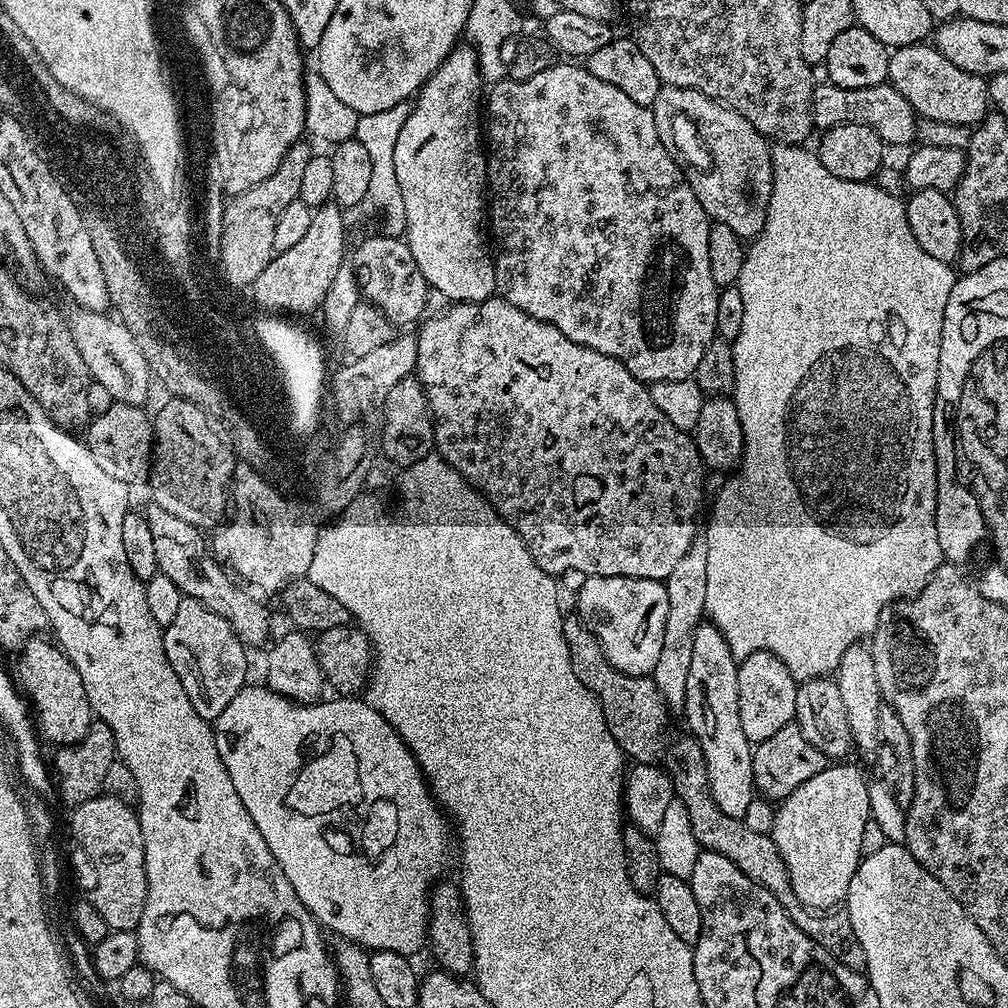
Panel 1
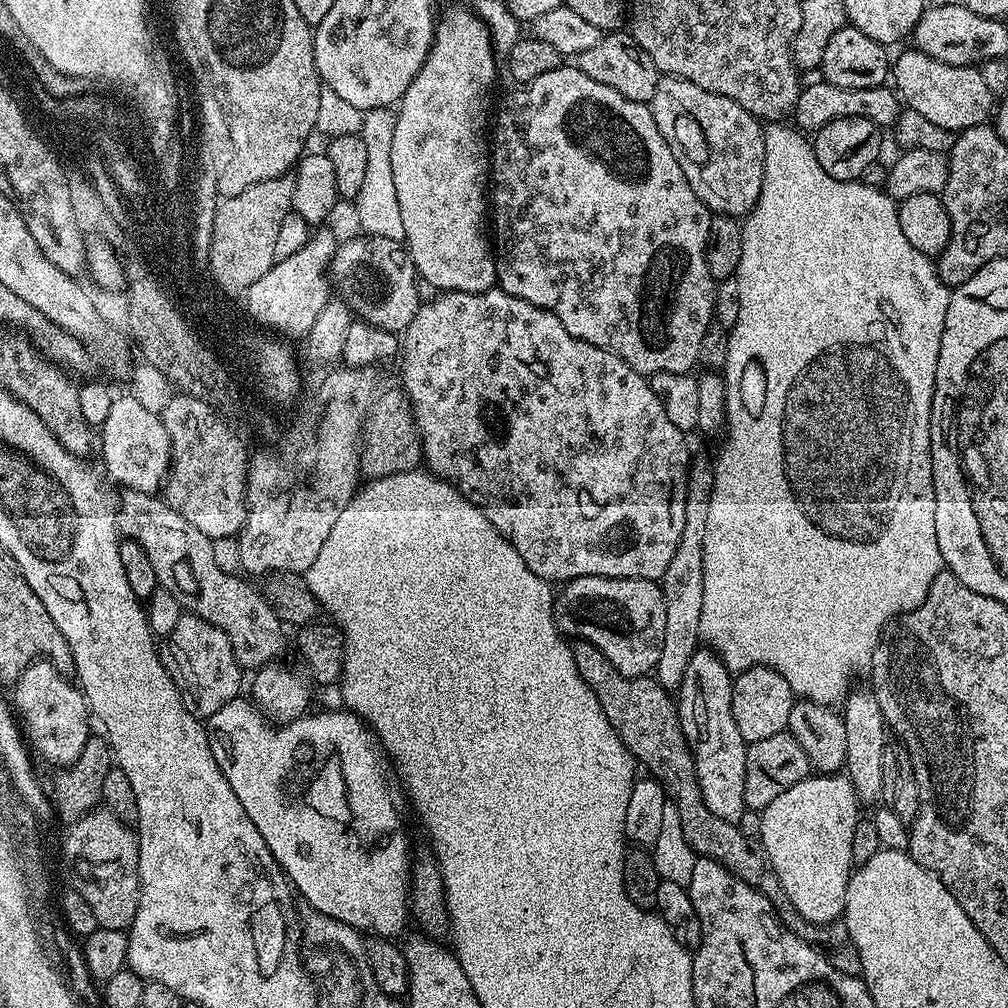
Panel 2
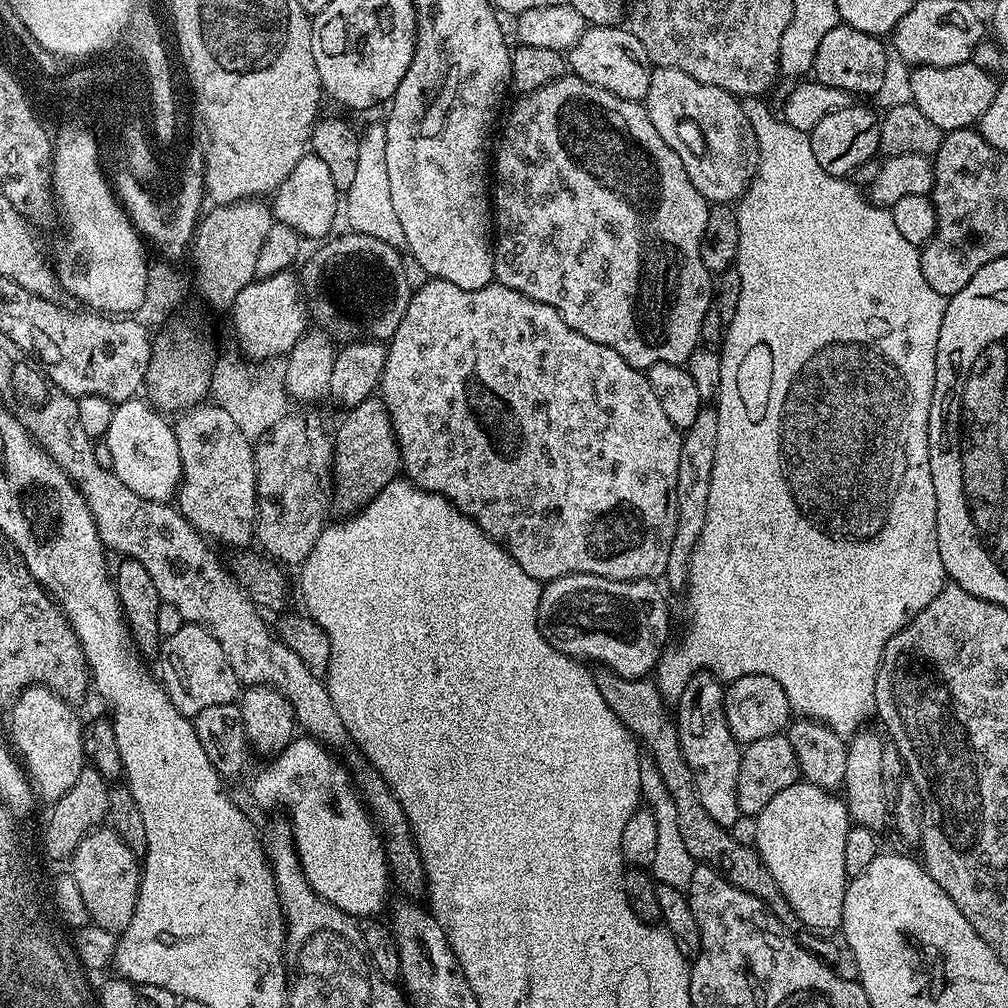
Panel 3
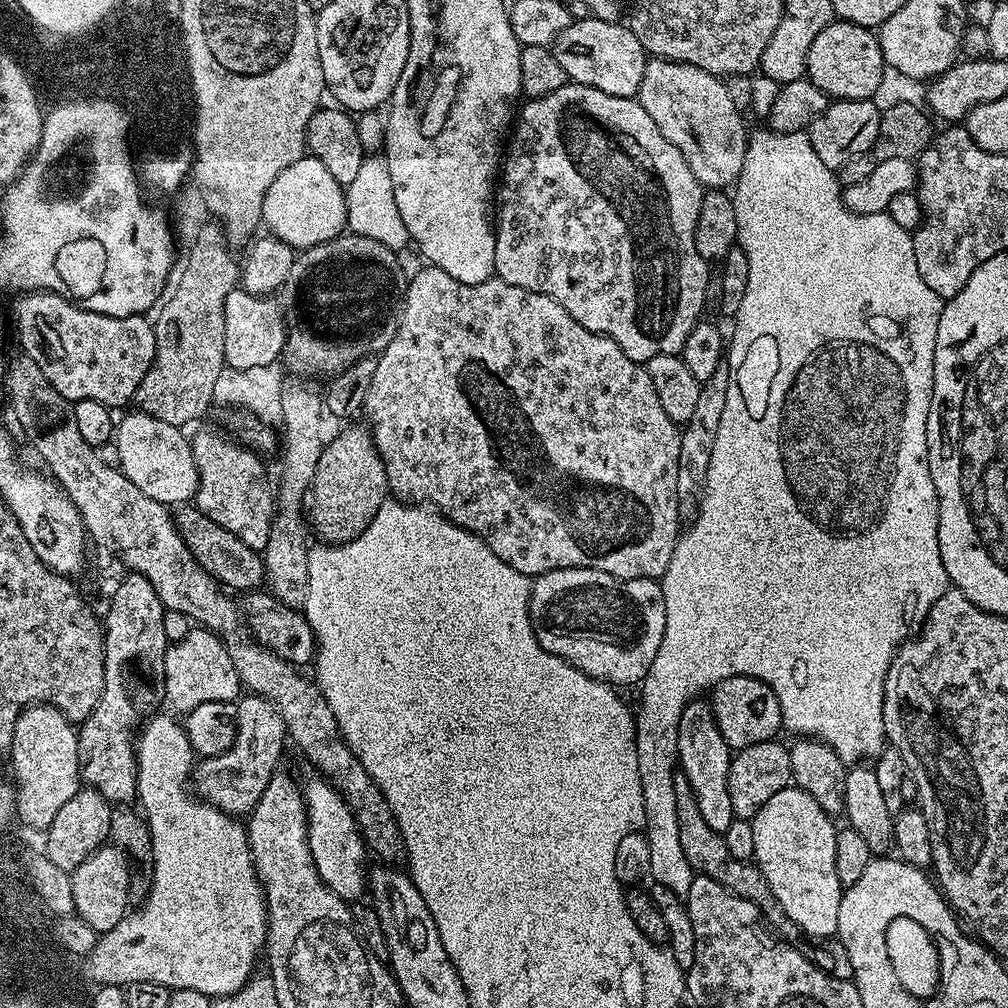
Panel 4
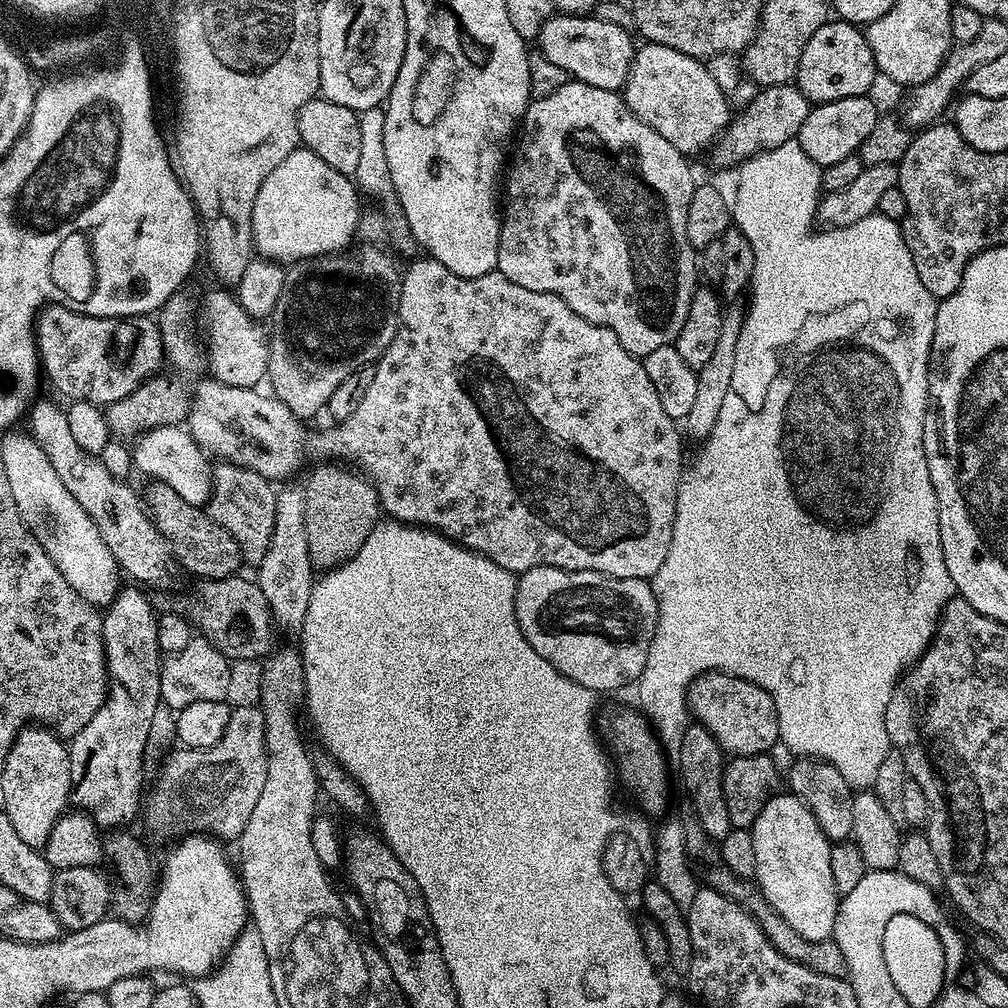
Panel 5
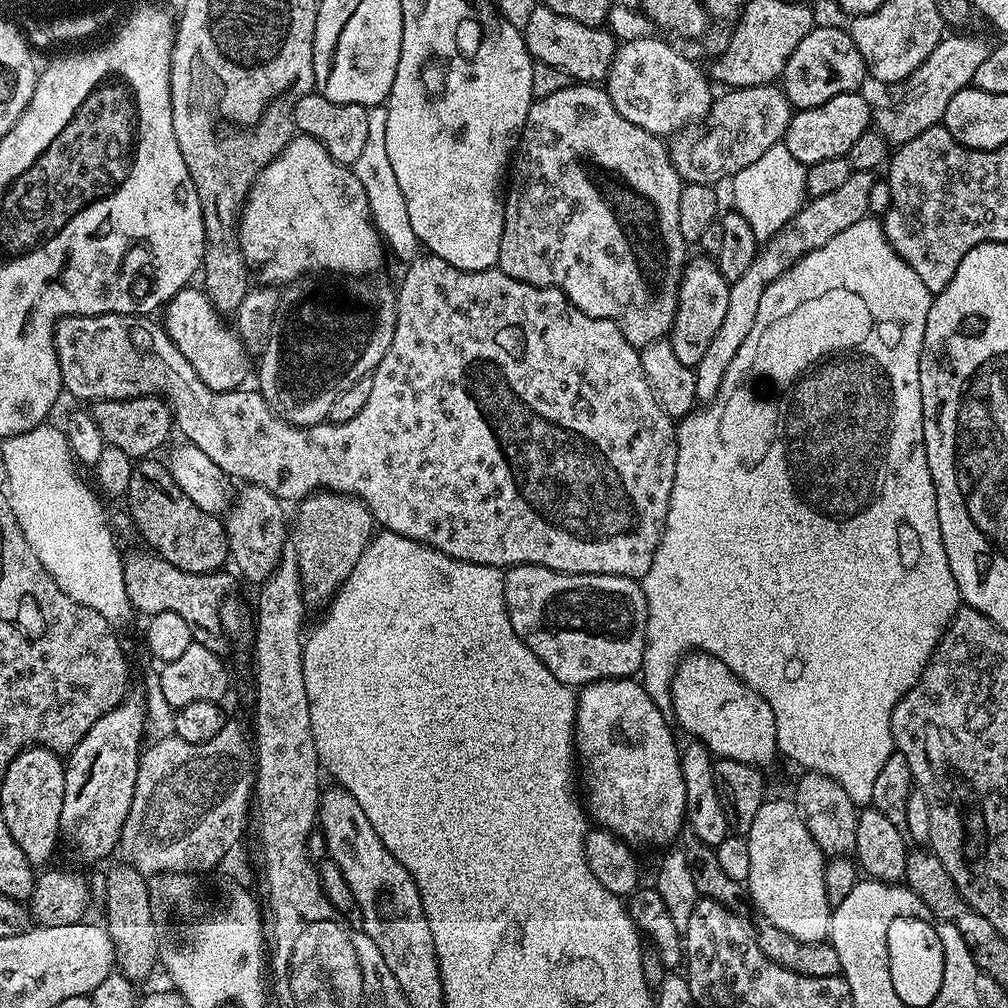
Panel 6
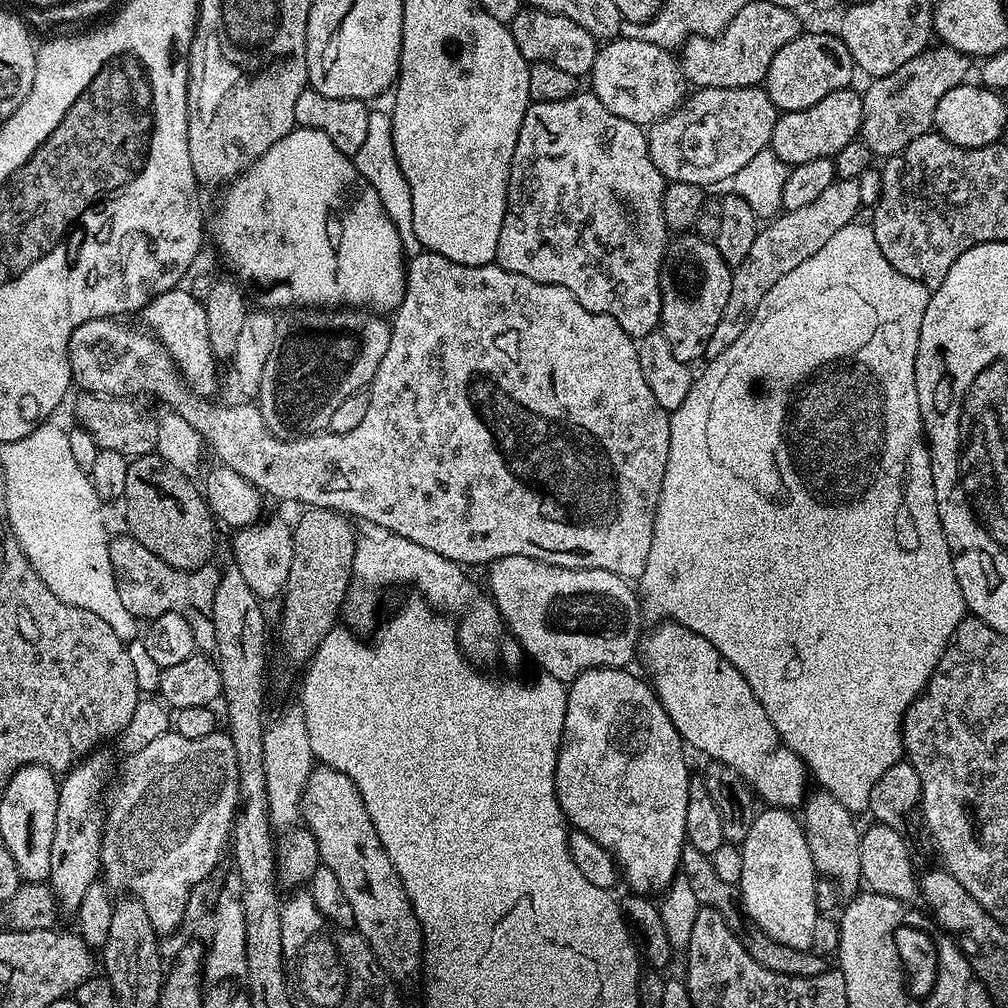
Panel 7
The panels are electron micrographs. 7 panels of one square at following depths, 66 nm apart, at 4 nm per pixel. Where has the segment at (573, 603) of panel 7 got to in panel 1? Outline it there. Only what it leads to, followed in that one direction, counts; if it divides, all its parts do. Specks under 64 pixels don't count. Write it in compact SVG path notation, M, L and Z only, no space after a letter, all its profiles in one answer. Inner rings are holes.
M585 576L579 582L575 615L600 639L610 666L622 674L651 676L658 666L666 613L670 611L663 582L629 576Z

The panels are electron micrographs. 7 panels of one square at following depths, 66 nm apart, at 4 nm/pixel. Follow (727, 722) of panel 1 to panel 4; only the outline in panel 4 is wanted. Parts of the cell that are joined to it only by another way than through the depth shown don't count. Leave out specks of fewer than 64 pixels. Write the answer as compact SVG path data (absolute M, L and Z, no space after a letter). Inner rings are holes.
M693 698L682 710L682 718L676 727L678 730L678 768L690 782L690 790L694 790L694 802L698 802L698 811L702 819L710 825L710 830L724 833L730 830L736 819L734 806L730 806L730 766L734 755L726 738L722 738L722 730L718 730L718 722L712 713L712 705L707 699Z

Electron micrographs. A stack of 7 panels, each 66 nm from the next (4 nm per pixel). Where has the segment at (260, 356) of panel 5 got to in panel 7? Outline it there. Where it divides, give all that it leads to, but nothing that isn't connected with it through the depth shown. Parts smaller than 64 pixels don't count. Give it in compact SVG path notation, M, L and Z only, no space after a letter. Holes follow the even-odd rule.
M177 286L158 294L158 298L154 298L142 309L143 316L143 327L160 341L188 387L201 398L215 397L218 361L210 346L203 303L199 299L195 300L184 286Z

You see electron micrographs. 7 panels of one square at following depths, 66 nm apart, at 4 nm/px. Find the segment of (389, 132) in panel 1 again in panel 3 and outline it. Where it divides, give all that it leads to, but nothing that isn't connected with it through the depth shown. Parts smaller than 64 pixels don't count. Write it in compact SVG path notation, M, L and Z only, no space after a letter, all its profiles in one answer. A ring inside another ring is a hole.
M372 124L363 129L358 146L358 174L354 174L354 183L348 187L348 225L351 231L366 234L370 238L378 238L378 242L386 242L386 246L394 246L397 250L406 245L406 233L398 223L398 213L390 199L390 182L384 178L386 166L386 130L384 124Z

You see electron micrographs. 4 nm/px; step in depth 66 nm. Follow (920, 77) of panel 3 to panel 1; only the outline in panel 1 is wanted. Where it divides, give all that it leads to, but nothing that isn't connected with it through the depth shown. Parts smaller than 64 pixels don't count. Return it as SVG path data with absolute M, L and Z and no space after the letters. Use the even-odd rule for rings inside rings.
M931 43L911 44L910 46L902 46L895 49L888 58L888 79L887 83L894 86L894 90L898 90L898 94L902 94L902 98L906 98L906 102L910 102L910 106L915 110L917 117L925 120L933 120L934 122L954 122L955 124L967 124L975 126L988 115L990 105L988 103L988 82L985 77L978 74L970 74L966 70L958 70L958 66L954 66L954 62L950 62L950 58L946 58Z

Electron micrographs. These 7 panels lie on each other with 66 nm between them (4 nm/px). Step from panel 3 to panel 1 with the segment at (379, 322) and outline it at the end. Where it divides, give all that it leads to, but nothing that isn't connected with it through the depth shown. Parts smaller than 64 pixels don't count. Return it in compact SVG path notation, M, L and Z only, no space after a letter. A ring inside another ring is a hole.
M383 234L368 236L353 252L351 249L350 267L356 274L361 297L380 310L390 323L415 325L425 315L430 287L410 252L407 239Z

